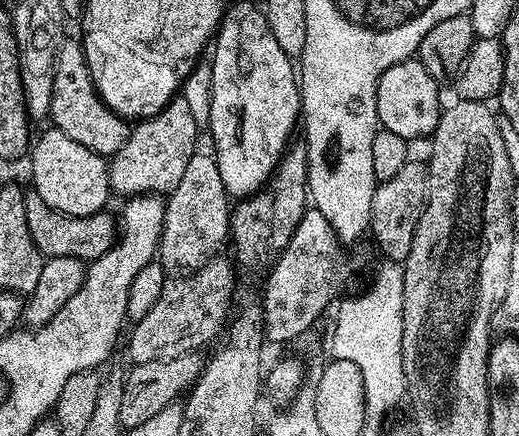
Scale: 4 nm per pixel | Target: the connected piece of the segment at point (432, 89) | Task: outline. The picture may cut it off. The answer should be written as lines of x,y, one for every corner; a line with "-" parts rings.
420,58
405,59
401,63
391,65
379,77
377,82
377,122
391,133
399,133
407,141
432,136
439,125
443,102
437,92
438,80
427,73

